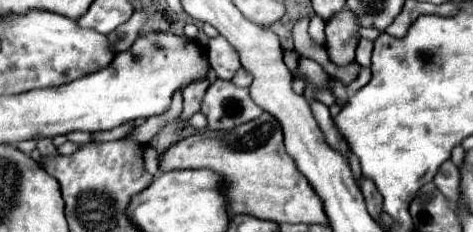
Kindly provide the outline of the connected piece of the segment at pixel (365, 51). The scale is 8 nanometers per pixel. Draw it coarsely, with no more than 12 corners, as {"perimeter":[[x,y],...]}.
{"perimeter":[[360,39],[356,61],[370,67],[372,41]]}

